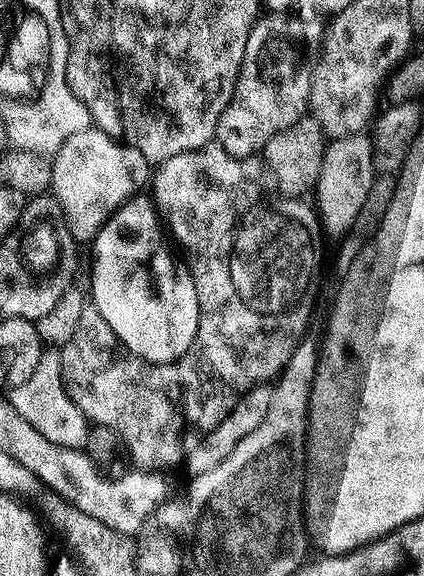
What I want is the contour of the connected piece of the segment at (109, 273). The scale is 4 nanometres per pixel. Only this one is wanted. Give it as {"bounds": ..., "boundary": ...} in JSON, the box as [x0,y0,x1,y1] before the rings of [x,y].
{"bounds":[88,195,198,365],"boundary":[[[132,195],[108,218],[92,242],[94,258],[90,261],[88,292],[92,308],[104,317],[114,332],[117,344],[127,354],[139,357],[150,365],[167,365],[181,359],[188,347],[192,347],[198,330],[198,300],[194,280],[189,272],[182,270],[181,273],[178,270],[166,241],[168,237],[153,200],[146,195]]]}

